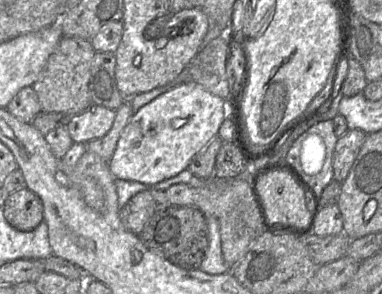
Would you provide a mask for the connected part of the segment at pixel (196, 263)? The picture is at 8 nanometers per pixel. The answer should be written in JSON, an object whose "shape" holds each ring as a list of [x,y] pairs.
{"shape":[[[168,206],[154,211],[138,234],[142,243],[160,253],[166,260],[182,269],[198,269],[208,248],[208,230],[203,213],[193,206]]]}

